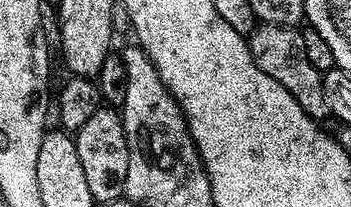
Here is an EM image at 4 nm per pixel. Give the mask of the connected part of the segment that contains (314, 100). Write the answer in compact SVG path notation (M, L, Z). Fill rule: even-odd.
M259 25L251 32L249 42L255 64L265 73L269 73L269 77L273 77L273 81L285 85L285 89L289 93L293 93L297 105L301 105L301 109L305 109L305 113L309 113L311 119L323 121L323 118L331 115L329 101L325 97L323 88L323 76L316 67L309 65L309 57L305 57L302 30L294 27Z

